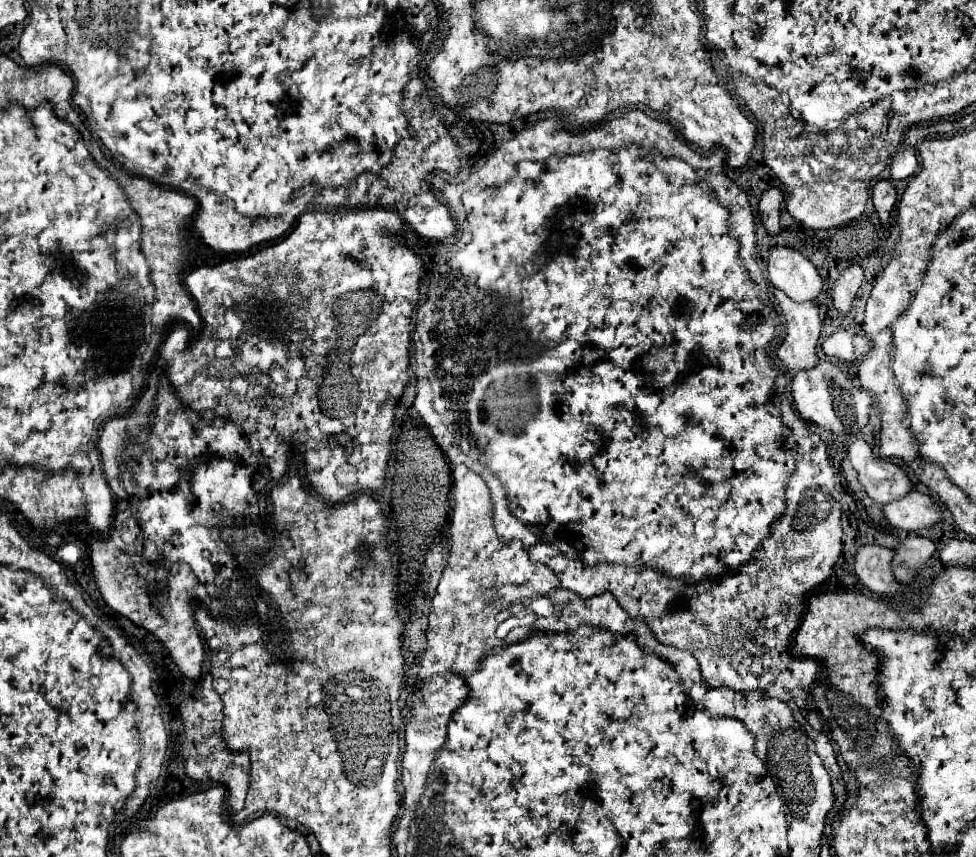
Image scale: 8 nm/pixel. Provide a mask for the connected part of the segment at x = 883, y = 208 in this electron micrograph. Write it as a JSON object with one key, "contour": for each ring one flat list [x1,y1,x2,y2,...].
{"contour":[[878,181,872,187,872,199,874,199,874,209,880,217,880,221,889,229,890,215,892,215,894,205,896,205,896,189,892,187,890,181]]}

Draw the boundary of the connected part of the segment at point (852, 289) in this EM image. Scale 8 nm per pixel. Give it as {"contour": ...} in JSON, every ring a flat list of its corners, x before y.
{"contour":[[858,263,846,267,846,269,840,273,840,277,838,277,836,285,834,285,834,291,832,291,832,301,834,301,834,307,836,307,842,315,846,315,846,313,850,311,850,305,852,305,852,301,854,301,854,297,856,297,858,287,862,285,862,279,864,279,862,267,860,267]]}

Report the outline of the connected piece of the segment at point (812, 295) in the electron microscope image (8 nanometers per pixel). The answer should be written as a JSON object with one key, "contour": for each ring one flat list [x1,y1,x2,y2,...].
{"contour":[[778,247,768,257,768,279,792,301,814,301,820,295,822,279,818,269,800,251]]}

